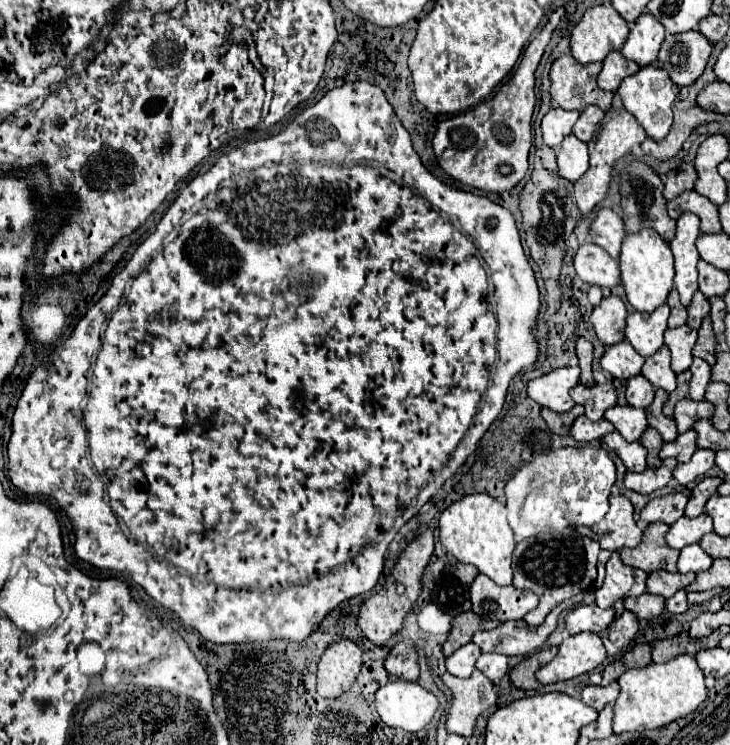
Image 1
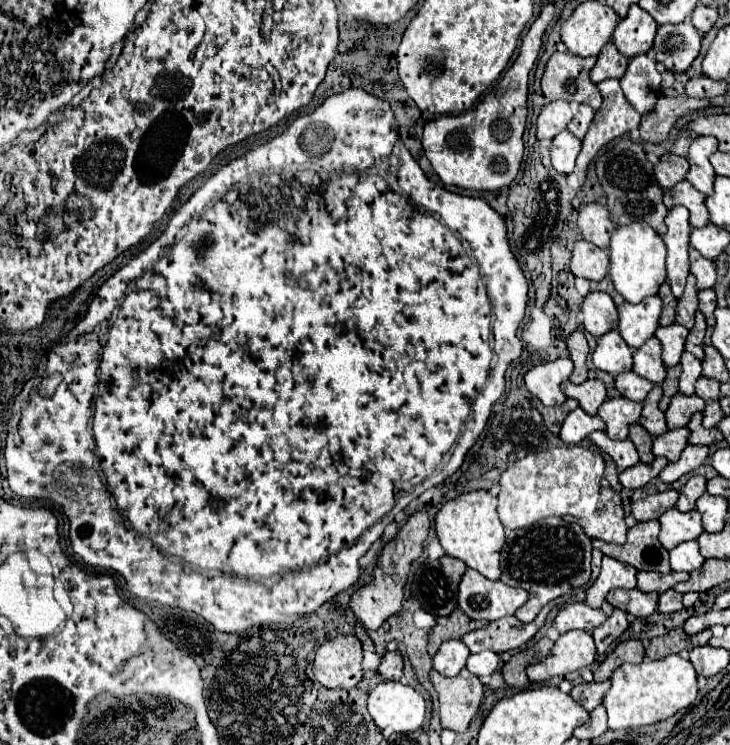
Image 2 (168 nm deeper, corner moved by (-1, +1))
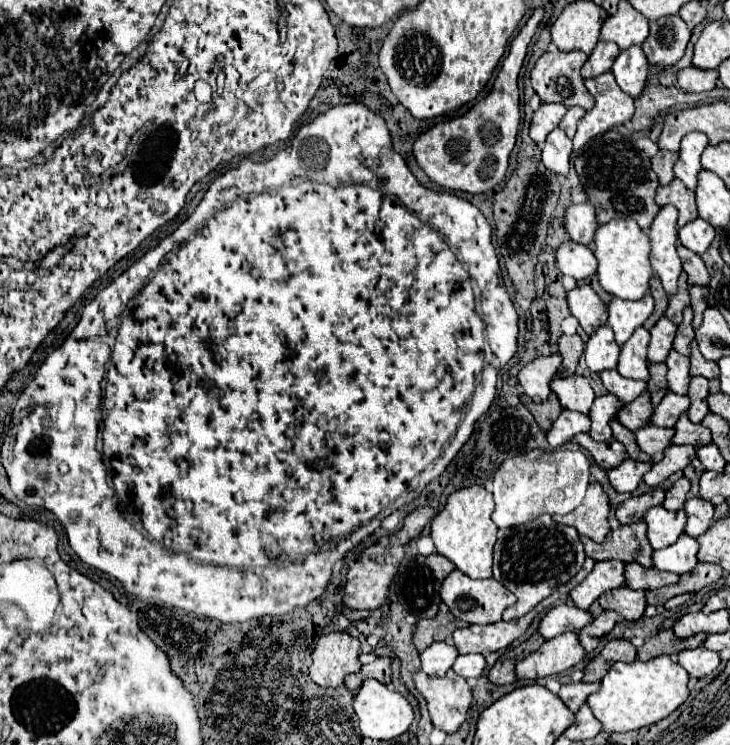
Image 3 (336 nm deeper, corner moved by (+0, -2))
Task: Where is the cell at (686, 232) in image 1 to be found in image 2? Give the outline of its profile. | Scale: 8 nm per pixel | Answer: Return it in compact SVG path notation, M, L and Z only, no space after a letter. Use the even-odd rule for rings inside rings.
M674 206L668 210L668 216L664 218L668 232L664 234L664 244L666 244L666 274L668 274L668 284L672 288L672 294L676 298L682 296L686 276L690 272L690 260L688 260L688 244L690 244L690 230L692 226L688 224L688 210L684 206Z

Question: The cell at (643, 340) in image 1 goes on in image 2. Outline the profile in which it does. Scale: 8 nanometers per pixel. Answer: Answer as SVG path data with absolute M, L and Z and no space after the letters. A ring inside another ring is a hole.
M648 296L640 304L624 302L618 306L618 332L630 348L640 348L648 336L654 336L658 328L658 318L662 312L662 300L658 296Z

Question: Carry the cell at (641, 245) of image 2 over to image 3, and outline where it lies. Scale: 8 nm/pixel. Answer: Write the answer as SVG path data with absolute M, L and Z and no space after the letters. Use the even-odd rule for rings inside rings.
M613 219L605 225L599 225L595 235L595 257L599 261L597 277L601 287L613 297L637 301L649 293L649 281L653 277L651 271L651 243L641 227L633 219Z

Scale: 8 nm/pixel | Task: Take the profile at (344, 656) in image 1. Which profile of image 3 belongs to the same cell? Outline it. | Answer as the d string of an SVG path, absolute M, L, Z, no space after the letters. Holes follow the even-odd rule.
M347 633L321 635L311 657L309 677L321 687L339 687L345 675L361 669L359 641Z

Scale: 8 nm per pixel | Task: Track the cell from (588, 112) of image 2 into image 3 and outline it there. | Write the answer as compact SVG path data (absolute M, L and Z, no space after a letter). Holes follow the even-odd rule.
M571 107L571 109L567 111L567 115L561 119L559 129L563 129L563 131L567 133L567 137L573 137L575 131L577 131L577 123L579 123L579 119L583 119L583 115L585 115L585 109L581 109L581 107Z

